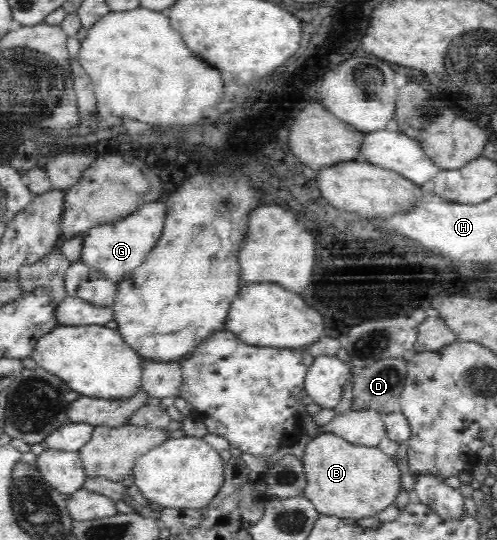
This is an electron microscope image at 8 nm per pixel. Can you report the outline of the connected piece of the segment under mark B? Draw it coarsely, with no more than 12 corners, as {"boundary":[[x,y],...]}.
{"boundary":[[324,431],[305,443],[321,514],[375,516],[401,488],[394,456]]}

